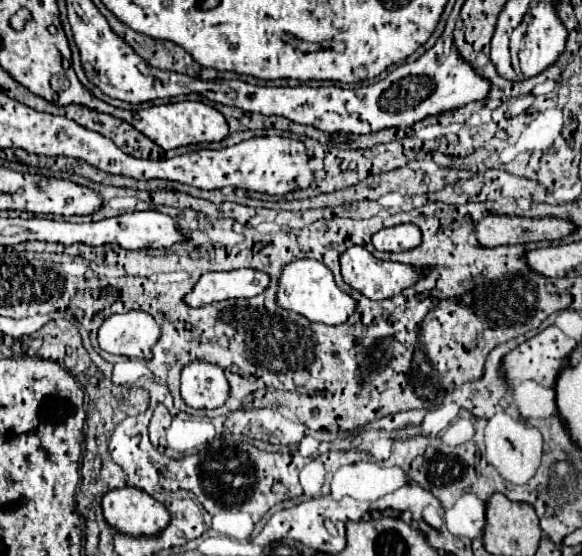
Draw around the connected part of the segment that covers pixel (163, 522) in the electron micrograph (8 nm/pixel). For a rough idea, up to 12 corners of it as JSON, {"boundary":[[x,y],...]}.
{"boundary":[[135,487],[111,489],[105,521],[129,537],[151,537],[169,511]]}

